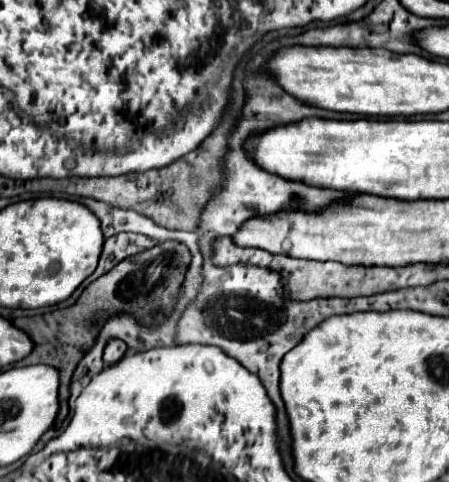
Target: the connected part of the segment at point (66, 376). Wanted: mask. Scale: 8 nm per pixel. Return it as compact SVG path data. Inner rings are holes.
M175 241L157 243L155 247L139 253L139 255L123 259L109 273L105 273L103 277L93 281L81 293L81 299L75 305L71 305L67 309L57 309L47 315L23 317L23 319L15 321L15 323L23 323L19 327L23 331L27 331L27 335L35 343L35 347L27 359L33 359L33 365L45 363L45 365L51 365L59 371L59 383L61 383L59 385L61 409L57 415L59 423L69 413L67 397L69 397L71 375L73 375L77 363L83 359L83 355L91 349L105 319L109 315L119 313L119 311L127 311L127 313L135 315L145 325L157 325L159 321L163 321L165 313L171 313L171 309L175 305L175 295L181 287L181 281L183 281L183 275L185 275L189 261L191 261L191 253L185 245L175 243ZM91 319L93 319L93 325L91 325ZM25 323L29 323L29 327Z

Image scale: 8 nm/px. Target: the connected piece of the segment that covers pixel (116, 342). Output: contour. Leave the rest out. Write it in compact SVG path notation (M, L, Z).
M111 339L107 345L105 345L105 355L103 355L103 359L105 359L105 363L115 363L115 361L119 361L123 355L125 355L125 351L127 351L127 345L121 341L121 339Z

